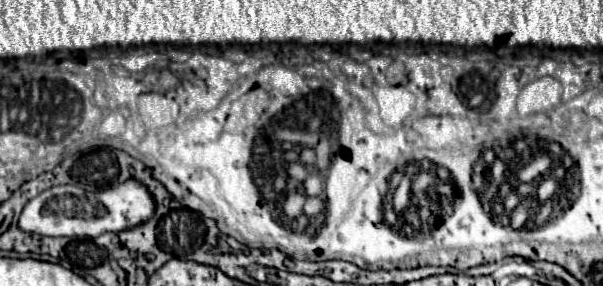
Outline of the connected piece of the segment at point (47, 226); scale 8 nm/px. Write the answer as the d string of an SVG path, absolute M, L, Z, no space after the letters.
M125 180L119 186L87 192L73 184L53 186L39 196L35 196L21 212L19 228L25 232L41 236L89 236L97 238L105 232L123 232L133 230L155 214L155 198L149 194L149 188L137 180Z

